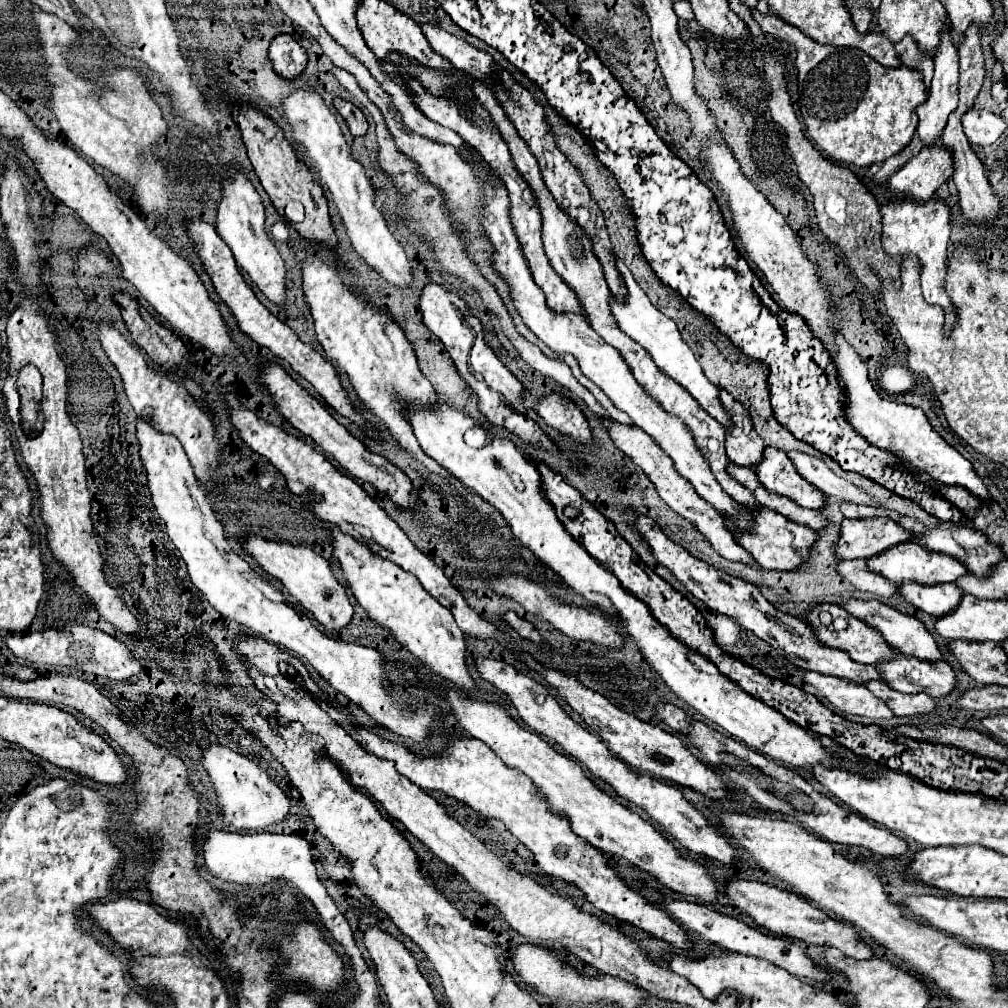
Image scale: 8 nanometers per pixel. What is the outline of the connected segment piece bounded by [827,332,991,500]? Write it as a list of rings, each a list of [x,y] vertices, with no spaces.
[[[839,332],[833,334],[833,344],[827,344],[827,348],[837,366],[839,384],[843,384],[843,390],[845,390],[845,418],[861,436],[865,436],[877,448],[893,452],[903,462],[929,474],[941,484],[957,484],[957,486],[967,488],[971,494],[975,494],[981,500],[991,500],[983,480],[975,474],[971,462],[963,458],[953,446],[949,446],[941,438],[939,432],[933,430],[923,410],[885,400],[873,390],[867,378],[867,366],[863,364],[863,360],[857,356],[857,352],[845,342],[845,338]]]

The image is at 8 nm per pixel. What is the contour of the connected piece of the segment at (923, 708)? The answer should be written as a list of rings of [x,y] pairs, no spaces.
[[[865,682],[865,686],[881,698],[897,716],[915,716],[929,714],[935,710],[935,700],[927,694],[899,694],[891,690],[885,682]]]

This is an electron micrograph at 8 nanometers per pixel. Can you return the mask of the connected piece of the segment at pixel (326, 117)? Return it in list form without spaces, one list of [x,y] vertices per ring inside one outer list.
[[[295,88],[283,100],[283,110],[285,110],[285,118],[293,130],[293,140],[305,150],[311,164],[317,168],[319,180],[333,194],[333,200],[345,222],[345,228],[347,228],[353,248],[359,252],[359,256],[369,266],[373,266],[391,284],[409,286],[411,266],[405,256],[405,250],[395,240],[395,236],[389,232],[381,210],[375,206],[375,190],[373,190],[369,178],[365,176],[363,166],[351,156],[351,146],[345,142],[341,126],[339,126],[335,114],[323,102],[321,94],[311,88]]]

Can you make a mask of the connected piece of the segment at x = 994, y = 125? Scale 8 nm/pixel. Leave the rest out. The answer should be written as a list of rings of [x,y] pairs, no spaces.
[[[967,110],[963,114],[963,130],[973,146],[993,144],[1005,128],[1007,122],[1001,116],[991,114],[989,110]]]

